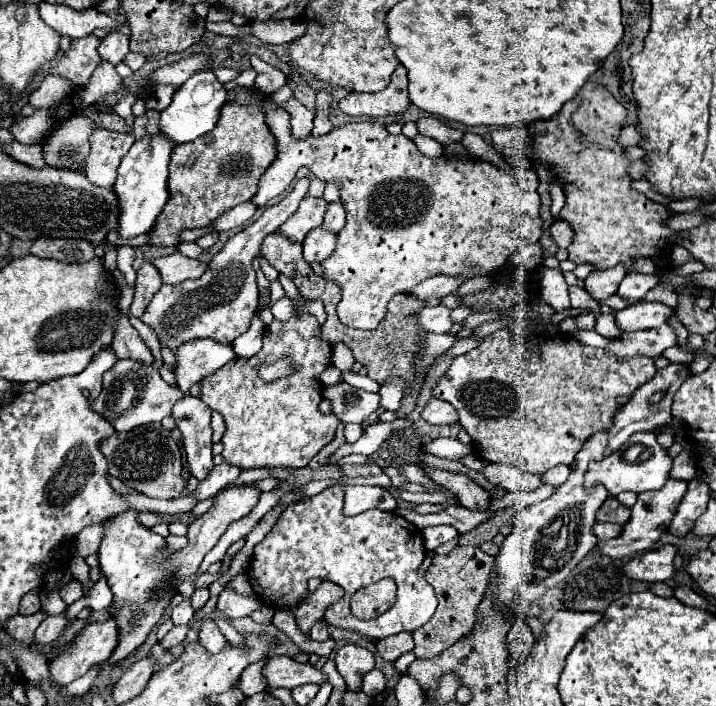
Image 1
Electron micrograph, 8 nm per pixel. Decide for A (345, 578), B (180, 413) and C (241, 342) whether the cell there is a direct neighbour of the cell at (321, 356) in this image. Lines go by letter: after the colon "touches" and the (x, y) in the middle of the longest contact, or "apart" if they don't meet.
A: apart
B: touches (205, 403)
C: touches (260, 348)

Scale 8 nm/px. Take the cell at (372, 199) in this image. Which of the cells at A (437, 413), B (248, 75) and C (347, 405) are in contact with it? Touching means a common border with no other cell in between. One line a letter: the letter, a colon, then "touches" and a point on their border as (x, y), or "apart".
A: apart
B: touches (242, 86)
C: apart

